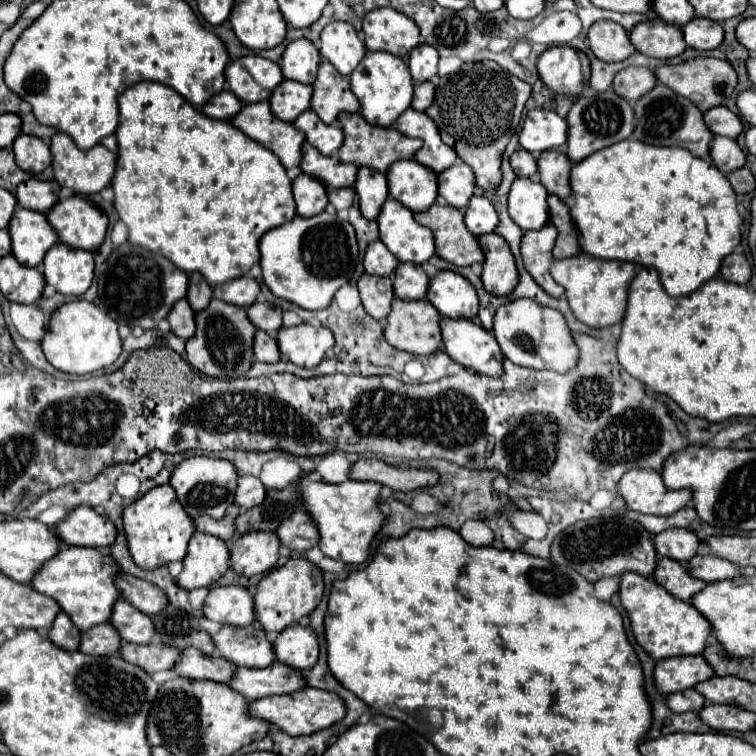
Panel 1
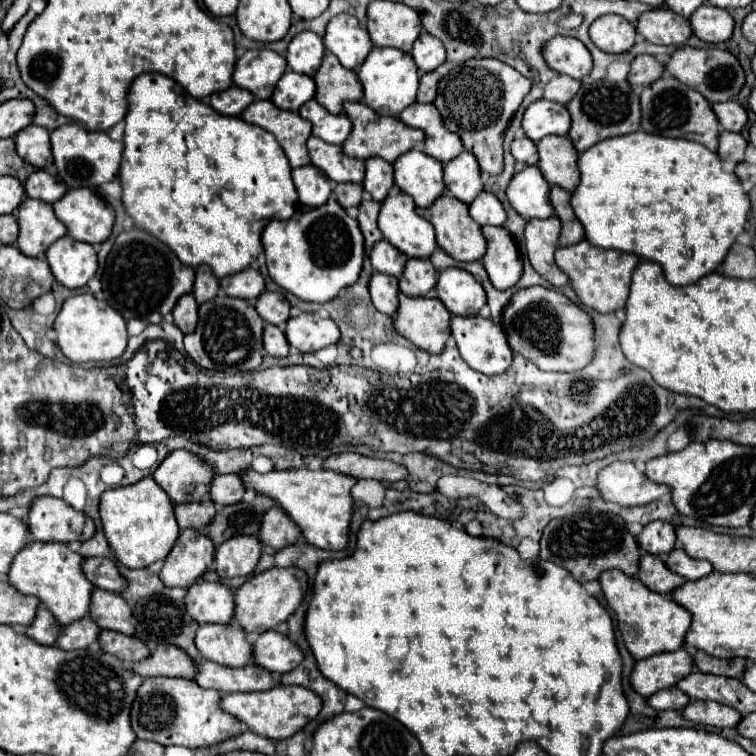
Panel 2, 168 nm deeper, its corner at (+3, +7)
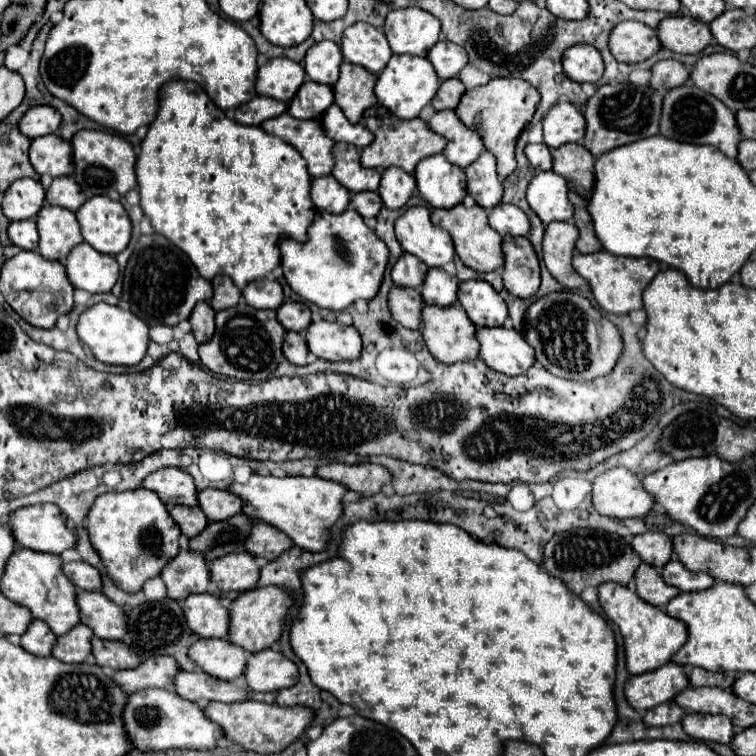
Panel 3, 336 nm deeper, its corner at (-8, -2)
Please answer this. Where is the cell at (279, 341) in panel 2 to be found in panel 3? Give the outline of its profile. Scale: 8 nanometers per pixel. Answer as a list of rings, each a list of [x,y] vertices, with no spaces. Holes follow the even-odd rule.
[[[287,332],[285,340],[283,340],[283,354],[285,358],[295,364],[295,366],[305,366],[307,364],[307,342],[303,338],[303,334],[299,332]]]

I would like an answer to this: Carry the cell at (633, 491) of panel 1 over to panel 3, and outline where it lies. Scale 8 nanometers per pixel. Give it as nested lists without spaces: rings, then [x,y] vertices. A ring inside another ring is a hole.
[[[611,468],[593,482],[593,506],[603,516],[643,518],[653,510],[655,498],[643,488],[635,472]]]

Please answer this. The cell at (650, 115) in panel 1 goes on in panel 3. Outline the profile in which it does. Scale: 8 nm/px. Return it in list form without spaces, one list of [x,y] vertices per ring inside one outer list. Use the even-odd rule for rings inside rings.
[[[683,84],[665,94],[659,134],[665,138],[671,138],[671,140],[679,140],[679,142],[711,144],[729,158],[737,156],[739,128],[735,122],[735,114],[729,108],[725,108],[725,104],[721,100],[715,100],[715,96],[695,88],[691,84]]]

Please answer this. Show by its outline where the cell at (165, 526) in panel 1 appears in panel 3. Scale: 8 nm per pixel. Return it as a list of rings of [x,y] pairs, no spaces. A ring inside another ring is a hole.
[[[147,488],[99,496],[89,510],[87,530],[109,576],[125,592],[139,592],[145,580],[159,576],[165,564],[179,552],[179,524],[169,516],[161,498]]]

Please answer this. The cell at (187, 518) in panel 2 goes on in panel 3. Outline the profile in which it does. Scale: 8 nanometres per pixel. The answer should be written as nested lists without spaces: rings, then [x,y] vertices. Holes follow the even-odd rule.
[[[175,506],[169,510],[171,518],[181,526],[181,532],[187,538],[199,536],[205,526],[209,524],[209,518],[201,512],[201,508],[189,508],[189,506]]]

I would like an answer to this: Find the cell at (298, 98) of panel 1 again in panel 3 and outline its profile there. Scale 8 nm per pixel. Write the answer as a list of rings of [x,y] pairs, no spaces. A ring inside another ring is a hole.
[[[303,82],[293,100],[289,102],[287,112],[299,120],[319,118],[333,104],[333,88],[319,82]]]

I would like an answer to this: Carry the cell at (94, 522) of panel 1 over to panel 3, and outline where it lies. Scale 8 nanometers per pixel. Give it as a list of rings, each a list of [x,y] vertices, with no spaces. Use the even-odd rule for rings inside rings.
[[[55,504],[19,508],[11,514],[9,524],[17,542],[35,552],[61,554],[77,542],[75,530],[67,528],[65,518]]]

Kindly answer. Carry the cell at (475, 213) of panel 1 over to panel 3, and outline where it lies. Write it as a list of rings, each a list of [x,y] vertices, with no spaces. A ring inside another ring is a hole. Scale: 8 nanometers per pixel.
[[[497,204],[489,212],[489,226],[501,236],[527,236],[529,220],[525,212],[513,204]]]

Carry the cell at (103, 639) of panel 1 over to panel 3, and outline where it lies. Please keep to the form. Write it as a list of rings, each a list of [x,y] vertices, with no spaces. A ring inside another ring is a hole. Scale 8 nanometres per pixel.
[[[77,624],[65,636],[57,638],[57,644],[53,648],[53,656],[57,660],[69,662],[69,664],[85,662],[91,656],[91,640],[93,640],[91,628],[87,628],[85,624]]]

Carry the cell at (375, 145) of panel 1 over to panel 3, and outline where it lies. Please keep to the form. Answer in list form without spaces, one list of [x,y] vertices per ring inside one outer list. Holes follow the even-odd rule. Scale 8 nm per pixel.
[[[373,106],[373,108],[365,110],[363,122],[375,136],[375,140],[367,148],[361,150],[361,164],[365,168],[385,170],[389,166],[399,166],[407,174],[413,174],[419,160],[433,156],[433,154],[439,154],[447,144],[447,140],[443,140],[443,136],[431,132],[421,118],[399,120],[397,116],[391,116],[383,106]]]

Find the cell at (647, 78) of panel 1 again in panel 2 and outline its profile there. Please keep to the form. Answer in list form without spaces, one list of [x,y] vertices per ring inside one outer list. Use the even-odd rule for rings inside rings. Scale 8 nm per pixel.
[[[638,55],[632,61],[628,81],[632,85],[644,85],[646,87],[648,83],[654,83],[656,79],[660,79],[662,75],[664,75],[664,63],[662,61],[658,61],[652,55]]]

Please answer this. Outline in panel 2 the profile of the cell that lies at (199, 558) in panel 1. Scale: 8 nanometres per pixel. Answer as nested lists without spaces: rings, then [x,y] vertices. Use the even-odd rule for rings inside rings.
[[[184,529],[166,555],[158,577],[166,587],[190,587],[212,563],[214,545],[210,539],[196,529]]]

